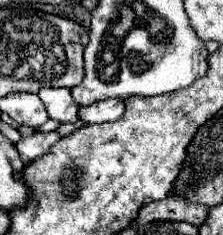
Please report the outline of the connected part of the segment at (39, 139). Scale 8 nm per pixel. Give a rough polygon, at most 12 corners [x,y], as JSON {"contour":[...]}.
{"contour":[[58,131],[22,137],[16,143],[26,163],[46,155]]}

